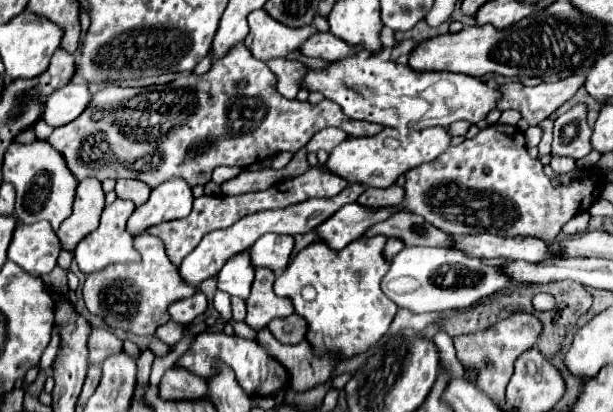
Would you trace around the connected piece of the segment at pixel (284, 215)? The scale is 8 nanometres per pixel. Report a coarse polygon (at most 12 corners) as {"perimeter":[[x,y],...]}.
{"perimeter":[[363,184],[335,198],[249,214],[209,232],[179,274],[199,288],[263,234],[305,234],[345,204]]}

